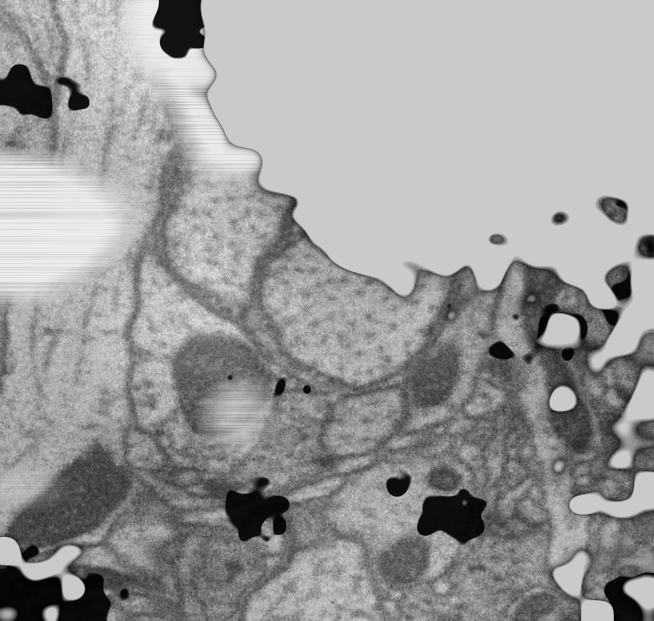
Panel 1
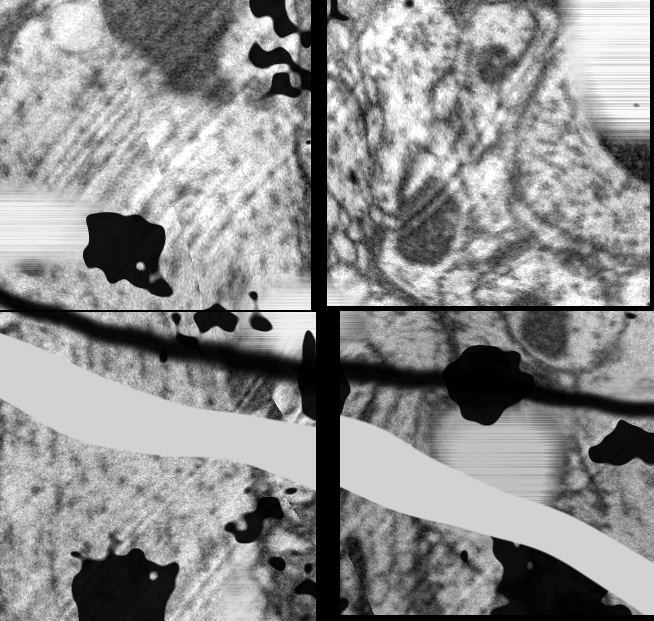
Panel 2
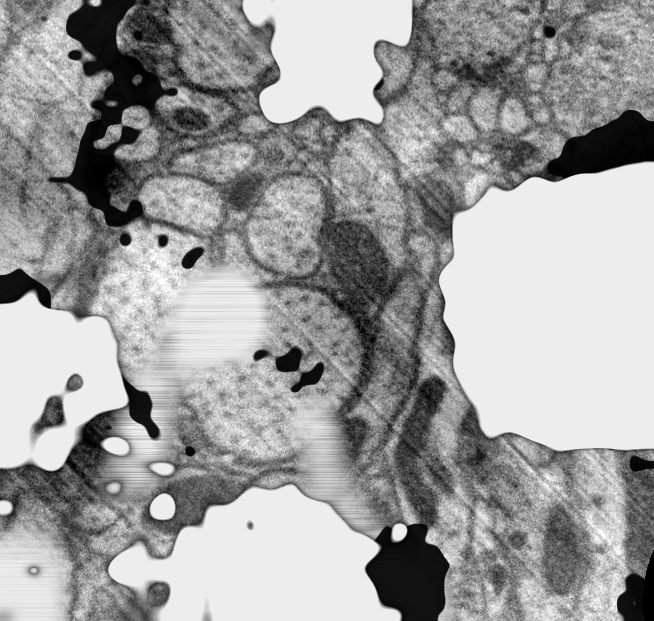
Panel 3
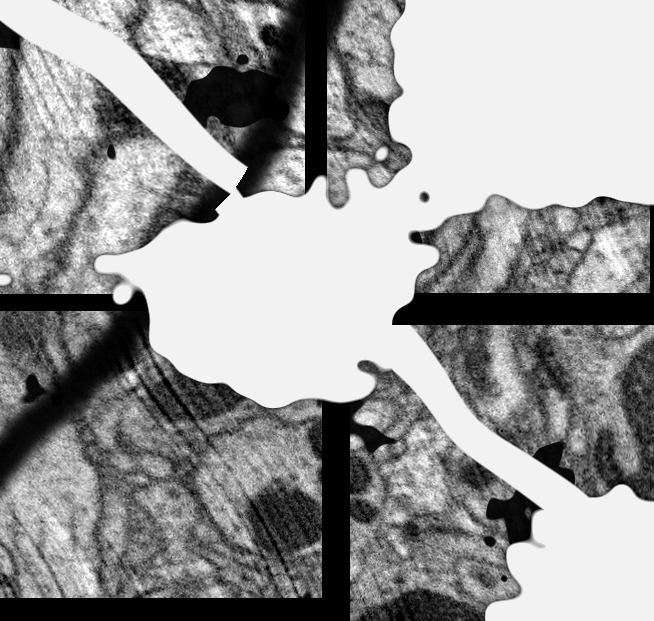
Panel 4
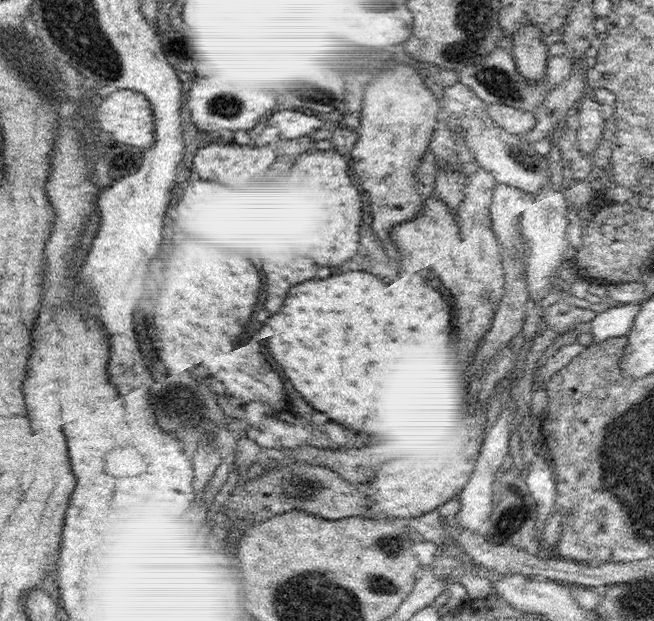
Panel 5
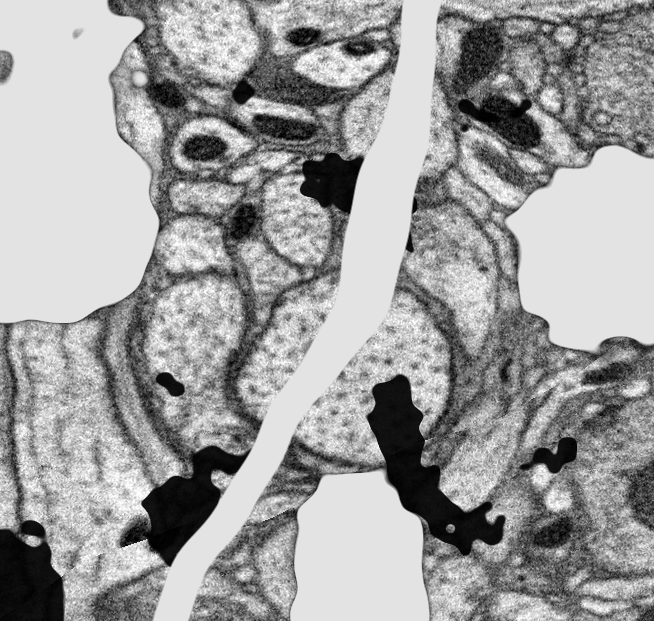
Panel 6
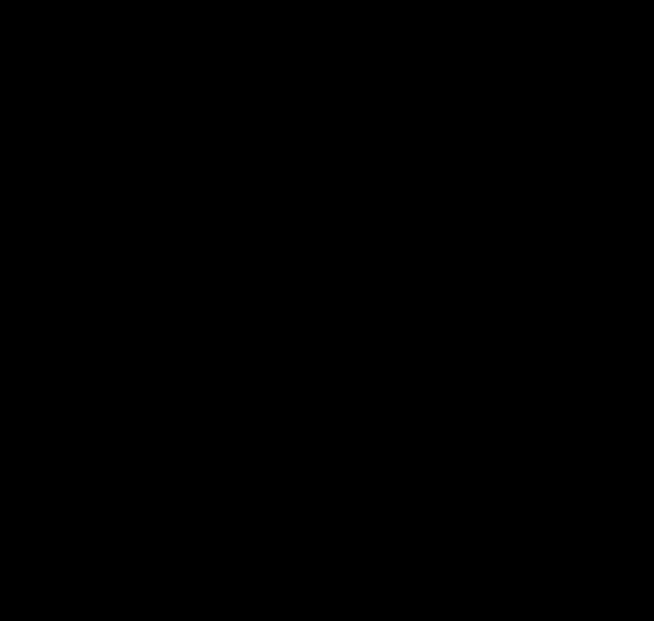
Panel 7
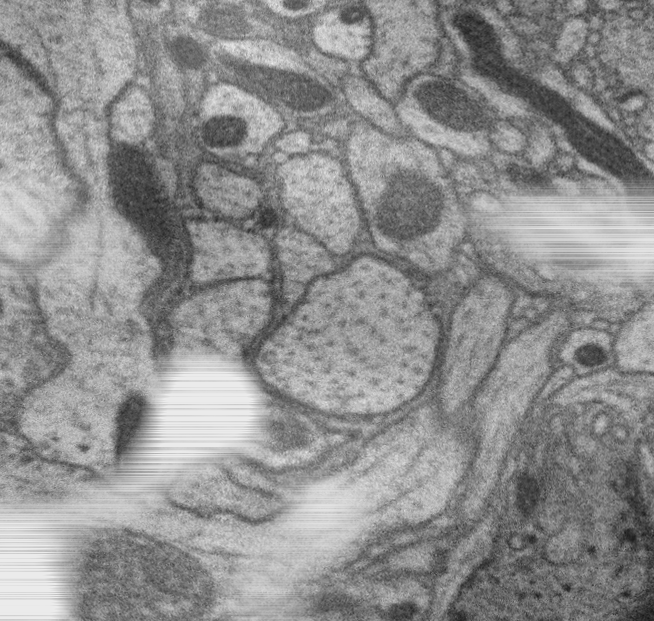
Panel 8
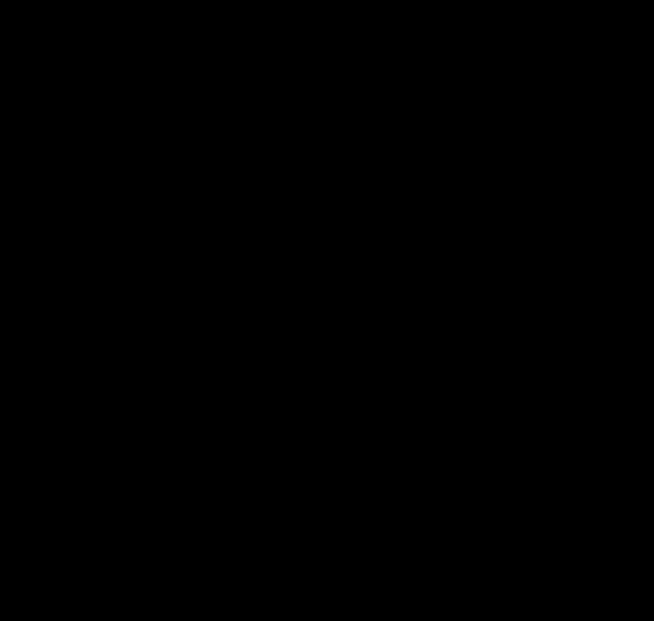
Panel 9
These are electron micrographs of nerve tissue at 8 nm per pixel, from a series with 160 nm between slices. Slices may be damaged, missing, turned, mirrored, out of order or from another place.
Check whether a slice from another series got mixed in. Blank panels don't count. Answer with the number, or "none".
2

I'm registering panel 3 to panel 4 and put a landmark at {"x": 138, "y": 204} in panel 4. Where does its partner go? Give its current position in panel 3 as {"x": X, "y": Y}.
{"x": 95, "y": 249}

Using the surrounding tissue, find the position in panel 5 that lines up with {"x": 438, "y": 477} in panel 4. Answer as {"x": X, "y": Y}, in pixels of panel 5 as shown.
{"x": 470, "y": 545}

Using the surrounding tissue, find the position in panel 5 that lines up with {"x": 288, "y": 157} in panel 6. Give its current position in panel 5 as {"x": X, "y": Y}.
{"x": 313, "y": 127}

